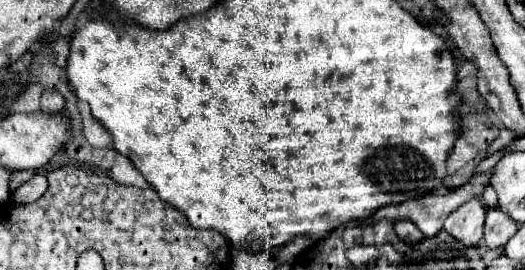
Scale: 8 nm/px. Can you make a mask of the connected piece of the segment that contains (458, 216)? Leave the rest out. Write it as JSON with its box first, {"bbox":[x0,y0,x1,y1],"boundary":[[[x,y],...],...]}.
{"bbox":[444,197,486,247],"boundary":[[[474,197],[448,215],[444,223],[444,231],[450,233],[456,241],[460,241],[466,247],[480,247],[484,217],[486,211],[480,203],[480,197]]]}

